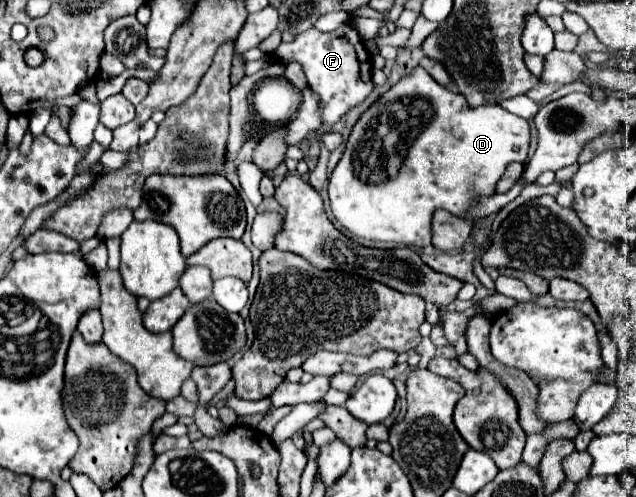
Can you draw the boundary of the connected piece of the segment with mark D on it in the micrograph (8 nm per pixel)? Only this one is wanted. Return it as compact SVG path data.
M418 66L408 78L402 78L396 86L392 86L372 108L368 108L362 118L358 120L358 124L354 126L350 138L348 138L348 144L346 144L346 150L344 150L344 156L340 158L338 166L334 168L332 176L330 176L330 182L328 182L328 196L330 196L330 208L332 208L332 214L334 218L346 228L350 230L352 234L360 236L360 238L366 238L366 240L372 240L372 242L396 242L396 244L404 244L404 246L418 246L418 248L424 248L424 246L430 246L430 240L432 240L432 234L430 234L430 220L432 220L432 212L436 208L442 208L462 220L466 220L468 216L468 210L472 208L472 202L474 198L480 198L480 196L492 196L496 194L496 182L502 178L502 174L506 172L506 166L510 162L524 162L526 156L528 156L528 148L530 148L530 124L526 118L520 118L516 114L510 114L508 110L504 110L502 106L494 104L486 104L486 106L478 106L478 108L470 108L466 104L466 98L458 92L452 92L444 86L440 86L434 78L430 78L430 74Z

